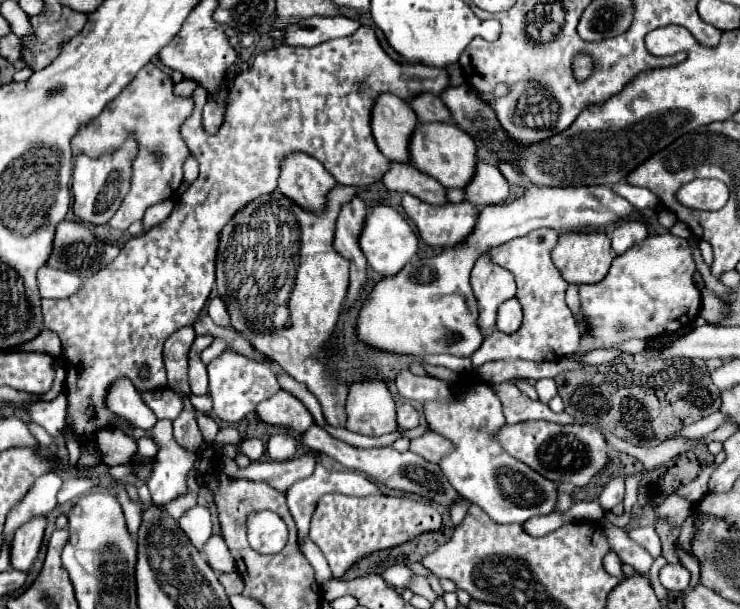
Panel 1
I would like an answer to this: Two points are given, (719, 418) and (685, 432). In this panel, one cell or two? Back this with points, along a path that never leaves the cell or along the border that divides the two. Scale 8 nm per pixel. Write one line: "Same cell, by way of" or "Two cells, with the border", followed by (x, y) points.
Same cell, by way of (702, 427)

